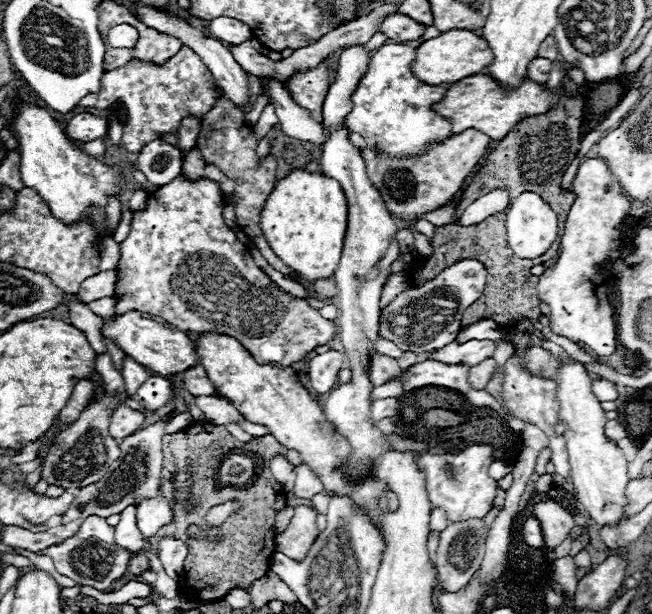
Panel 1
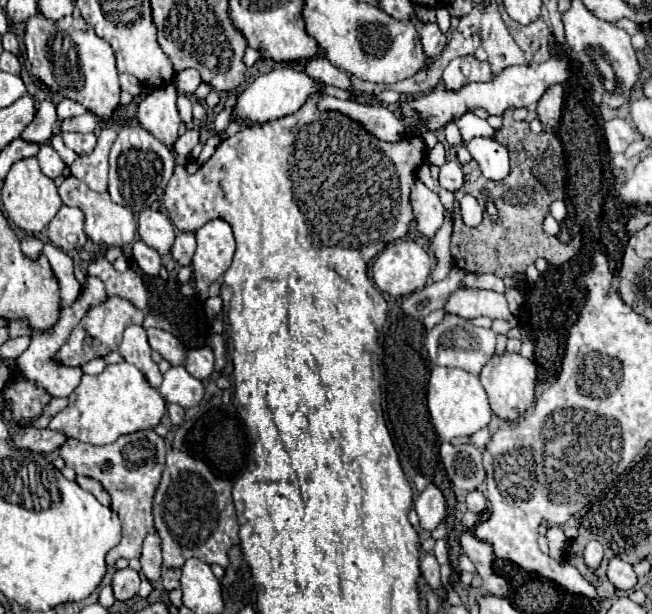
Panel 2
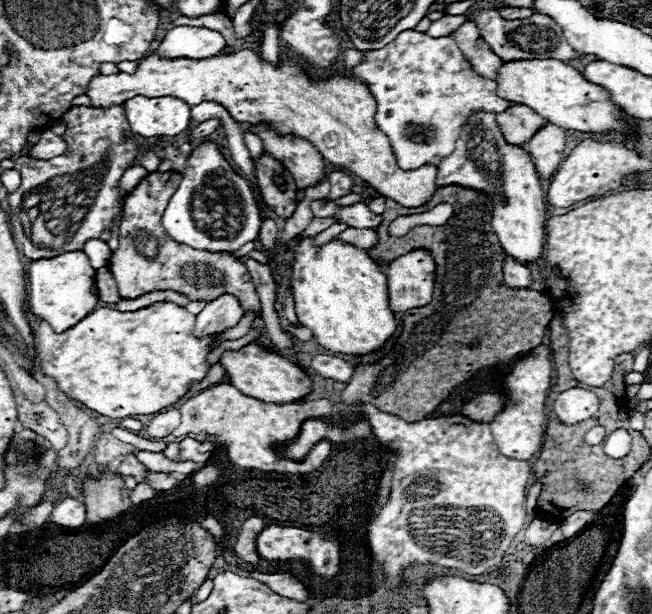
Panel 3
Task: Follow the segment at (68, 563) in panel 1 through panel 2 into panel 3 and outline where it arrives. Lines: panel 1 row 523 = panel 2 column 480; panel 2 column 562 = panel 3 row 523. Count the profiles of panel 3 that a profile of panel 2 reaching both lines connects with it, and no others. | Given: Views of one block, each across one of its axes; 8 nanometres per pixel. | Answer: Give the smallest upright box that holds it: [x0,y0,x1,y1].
[50,498,86,528]

